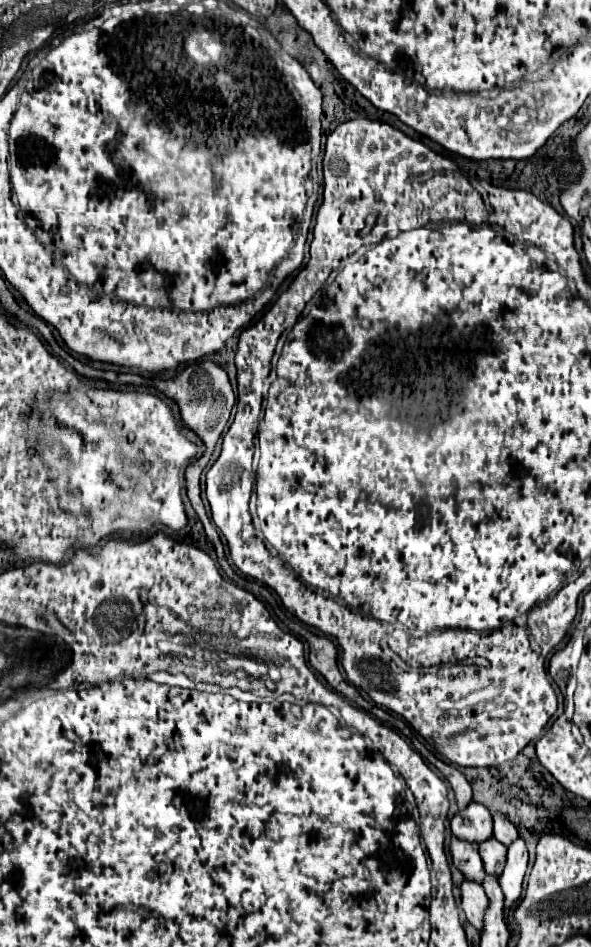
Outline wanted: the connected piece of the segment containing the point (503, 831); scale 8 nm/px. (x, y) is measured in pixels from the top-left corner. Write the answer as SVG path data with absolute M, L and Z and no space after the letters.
M492 812L492 820L494 820L494 838L500 840L504 846L508 846L510 842L516 840L518 830L516 826L508 820L508 816L504 816L502 812Z

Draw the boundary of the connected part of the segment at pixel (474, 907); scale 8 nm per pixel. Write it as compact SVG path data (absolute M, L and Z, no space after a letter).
M464 880L460 886L460 906L468 918L468 922L482 930L482 914L488 906L488 898L482 890L482 886L478 882L472 880Z

